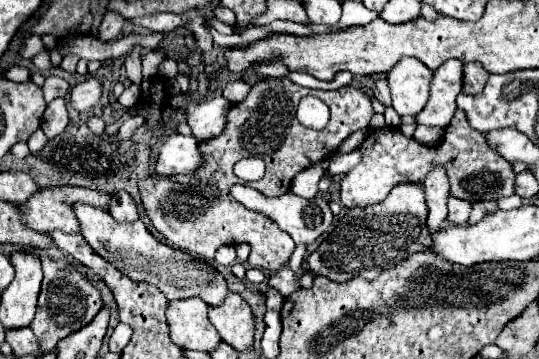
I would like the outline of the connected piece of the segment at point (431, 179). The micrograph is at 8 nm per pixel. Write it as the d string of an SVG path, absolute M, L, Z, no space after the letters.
M432 166L422 184L426 190L426 204L428 204L428 228L436 232L436 228L442 226L448 214L446 200L450 196L450 186L446 170L442 166Z

